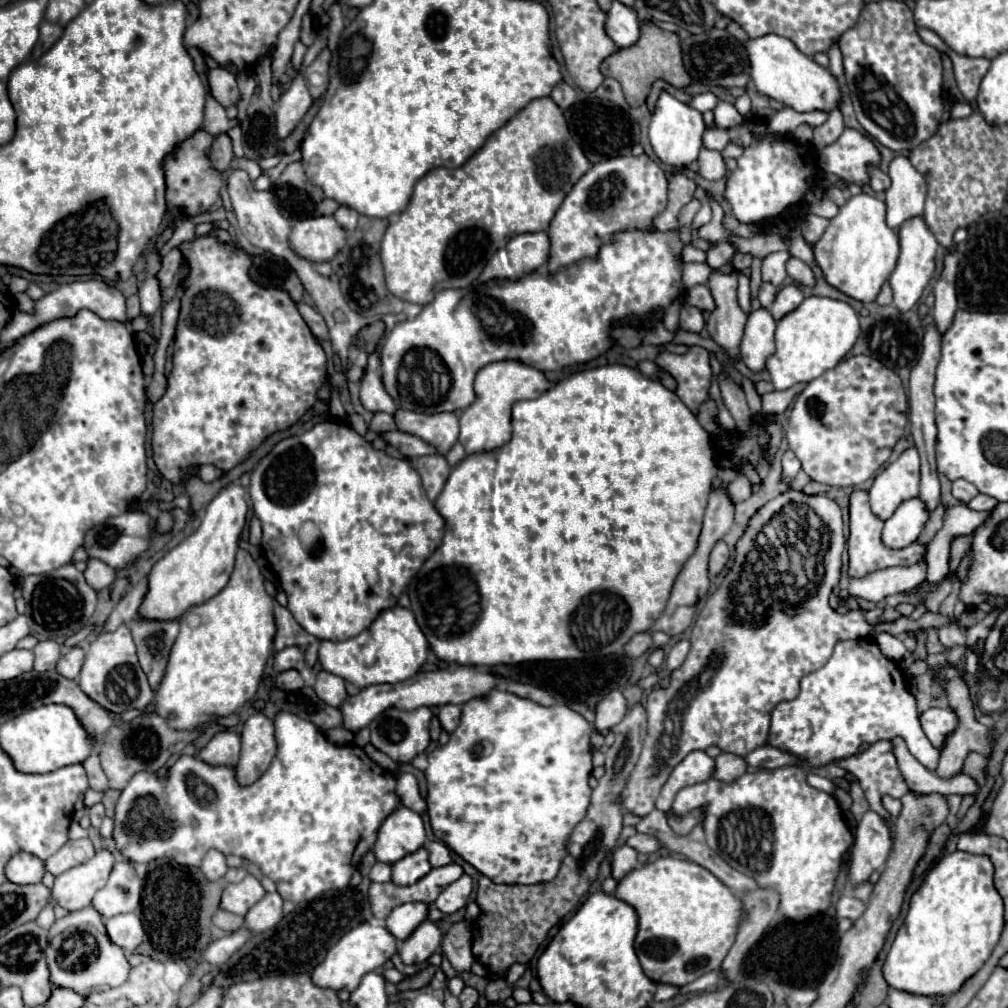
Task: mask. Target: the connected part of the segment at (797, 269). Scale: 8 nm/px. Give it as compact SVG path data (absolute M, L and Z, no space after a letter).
M790 257L786 261L786 271L788 275L792 277L792 281L796 283L802 283L802 285L814 285L814 275L812 275L812 269L800 261L798 257Z

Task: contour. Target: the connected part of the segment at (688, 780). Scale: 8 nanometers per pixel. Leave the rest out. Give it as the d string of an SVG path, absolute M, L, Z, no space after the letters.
M692 751L688 753L670 773L666 785L660 791L660 797L656 801L656 809L670 811L672 801L676 793L688 785L696 785L700 781L706 781L712 777L714 771L714 759L708 757L704 751Z

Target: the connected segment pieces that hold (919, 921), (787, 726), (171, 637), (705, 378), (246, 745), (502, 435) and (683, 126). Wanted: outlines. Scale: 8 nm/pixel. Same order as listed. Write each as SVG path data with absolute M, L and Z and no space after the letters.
M962 851L944 855L936 863L936 867L930 869L922 887L912 895L908 915L898 929L882 967L884 979L892 989L906 991L912 995L944 999L958 993L964 981L968 981L968 977L972 977L984 965L994 945L998 943L1004 927L1004 905L992 885L992 875L994 867L986 855L972 855Z
M848 639L848 641L836 643L834 653L826 665L808 673L800 681L800 695L794 701L784 701L774 709L768 743L778 747L778 749L792 751L794 755L806 759L808 767L816 769L816 767L824 767L824 765L832 763L834 759L848 757L848 755L856 753L858 747L862 747L862 743L870 745L870 743L876 743L880 739L892 739L896 735L902 735L910 753L924 767L931 771L937 768L940 752L931 745L922 732L920 721L918 721L918 711L916 711L916 699L906 689L906 681L904 681L902 671L896 667L896 663L888 661L880 653L880 649L874 641Z
M134 619L130 621L130 631L138 649L140 667L146 673L152 691L156 691L164 677L168 655L178 635L178 621Z
M690 347L686 355L676 355L662 349L654 363L660 371L676 379L674 393L694 415L698 415L698 407L710 399L710 385L714 377L708 351L704 347Z
M254 713L242 729L242 753L236 765L236 775L242 785L250 785L268 769L272 757L276 755L274 723L262 715Z
M496 361L492 365L482 367L474 381L474 391L478 399L460 417L460 441L466 453L470 455L476 451L496 449L496 445L504 445L512 435L510 425L512 403L520 399L536 399L550 387L552 383L544 377L542 371L532 369L522 361Z
M662 93L656 111L652 113L650 123L650 143L658 159L670 167L688 167L698 159L698 153L702 149L702 135L706 131L706 125L702 121L702 113L688 107L686 103L680 103L668 93Z

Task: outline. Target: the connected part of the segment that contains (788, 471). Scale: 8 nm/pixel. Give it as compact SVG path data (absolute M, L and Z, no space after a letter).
M790 449L782 457L782 467L784 467L784 475L786 477L794 477L800 471L800 461L796 459L796 455Z

